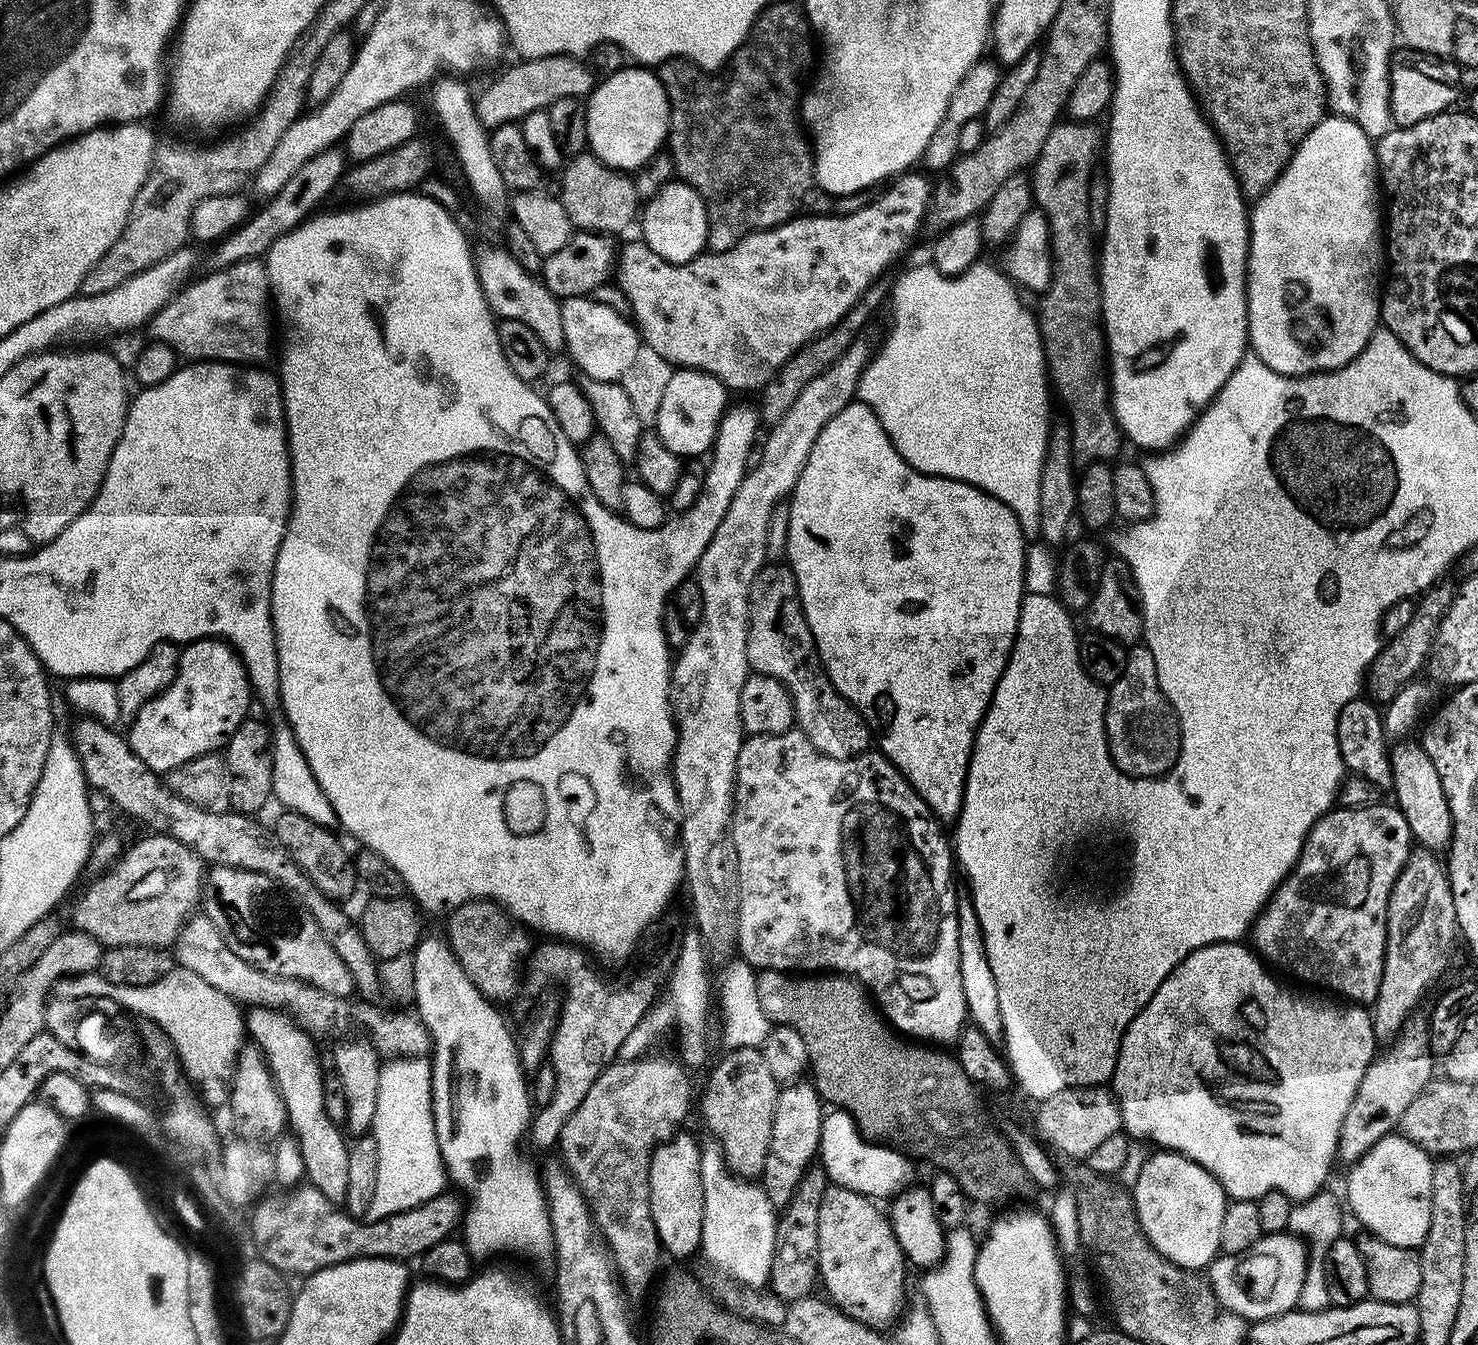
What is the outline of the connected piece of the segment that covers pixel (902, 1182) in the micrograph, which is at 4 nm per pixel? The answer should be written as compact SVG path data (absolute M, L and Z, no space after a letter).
M839 1110L829 1111L822 1122L818 1160L835 1187L849 1188L863 1196L892 1198L910 1184L909 1157L903 1152L895 1152L893 1148L885 1148L883 1144L872 1144L865 1140L856 1125L856 1117Z

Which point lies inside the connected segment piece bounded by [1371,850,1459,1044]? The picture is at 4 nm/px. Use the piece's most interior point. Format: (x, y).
(1421, 921)

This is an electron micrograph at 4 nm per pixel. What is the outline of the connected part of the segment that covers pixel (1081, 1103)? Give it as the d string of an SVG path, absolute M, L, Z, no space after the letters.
M1104 1086L1058 1090L1058 1094L1050 1094L1050 1098L1039 1101L1038 1107L1035 1131L1039 1139L1053 1153L1061 1152L1072 1162L1087 1161L1099 1144L1117 1135L1122 1128L1120 1106L1115 1095Z

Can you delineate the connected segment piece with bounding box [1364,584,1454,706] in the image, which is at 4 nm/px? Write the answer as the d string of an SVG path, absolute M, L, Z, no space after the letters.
M1442 584L1431 587L1428 591L1425 591L1417 601L1418 606L1415 608L1410 620L1397 632L1395 638L1385 641L1385 644L1381 647L1380 652L1369 664L1369 671L1364 676L1364 690L1371 702L1378 706L1386 706L1392 701L1400 689L1405 684L1413 681L1417 676L1416 672L1429 661L1432 645L1435 643L1436 629L1439 628L1440 622L1444 619L1444 614L1448 611L1448 607L1451 604L1453 597L1453 591L1442 587Z

